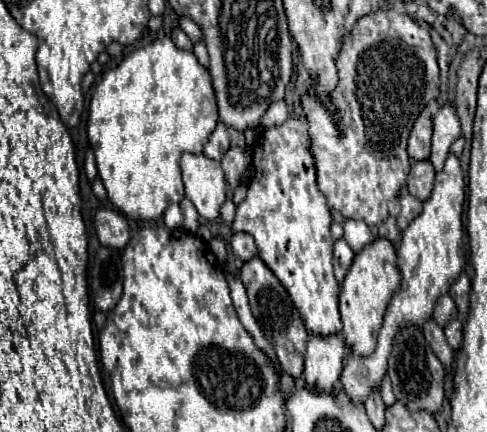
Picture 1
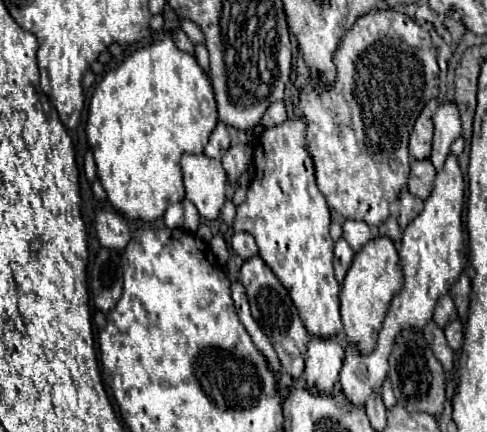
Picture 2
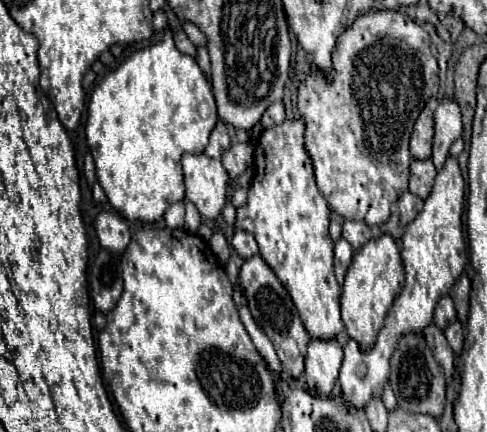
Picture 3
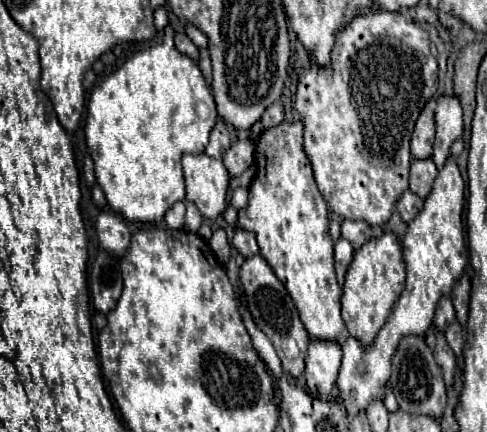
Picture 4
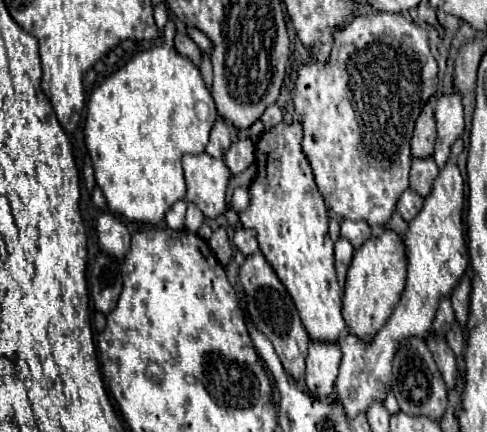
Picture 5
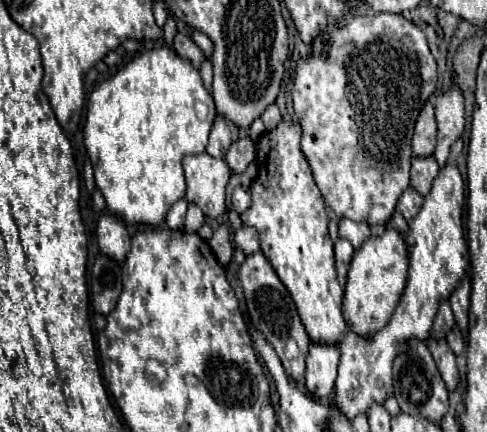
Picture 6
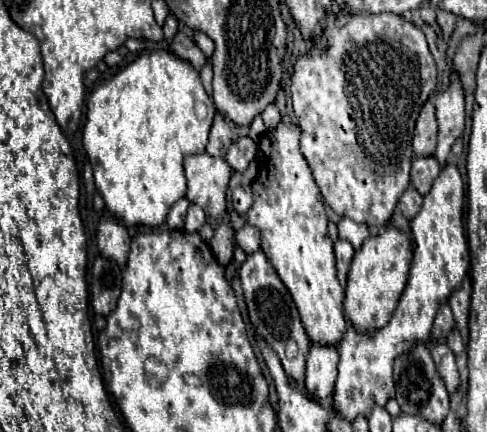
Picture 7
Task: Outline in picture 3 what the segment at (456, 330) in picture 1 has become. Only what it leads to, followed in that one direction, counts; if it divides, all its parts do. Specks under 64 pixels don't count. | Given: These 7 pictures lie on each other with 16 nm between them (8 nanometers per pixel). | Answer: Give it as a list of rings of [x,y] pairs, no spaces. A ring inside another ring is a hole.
[[[460,322],[450,324],[444,334],[446,334],[446,340],[448,340],[450,348],[452,348],[456,354],[460,354],[460,348],[464,346],[464,328],[462,328],[462,324],[460,324]]]

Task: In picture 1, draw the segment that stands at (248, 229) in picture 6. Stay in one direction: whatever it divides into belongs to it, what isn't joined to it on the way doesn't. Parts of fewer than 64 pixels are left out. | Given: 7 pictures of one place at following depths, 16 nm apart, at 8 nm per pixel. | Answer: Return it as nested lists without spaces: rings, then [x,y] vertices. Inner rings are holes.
[[[238,232],[238,234],[234,234],[230,246],[232,246],[232,252],[234,252],[236,256],[240,256],[244,262],[250,260],[250,258],[256,254],[254,238],[252,238],[250,234],[246,234],[246,232]]]

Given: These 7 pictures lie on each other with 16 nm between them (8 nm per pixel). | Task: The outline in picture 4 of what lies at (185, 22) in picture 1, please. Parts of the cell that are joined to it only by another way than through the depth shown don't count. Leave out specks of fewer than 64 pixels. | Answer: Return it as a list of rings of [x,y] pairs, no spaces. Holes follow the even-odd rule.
[[[186,26],[186,34],[190,36],[190,40],[198,46],[198,48],[204,48],[204,50],[208,50],[208,38],[196,28],[196,26]]]

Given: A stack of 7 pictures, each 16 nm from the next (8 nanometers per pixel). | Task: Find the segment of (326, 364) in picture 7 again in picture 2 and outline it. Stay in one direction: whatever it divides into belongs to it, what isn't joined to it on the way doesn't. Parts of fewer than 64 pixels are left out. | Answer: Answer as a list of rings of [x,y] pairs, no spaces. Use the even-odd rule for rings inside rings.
[[[312,336],[306,352],[304,378],[310,392],[330,394],[340,374],[340,364],[344,360],[344,346],[338,338],[318,338]]]

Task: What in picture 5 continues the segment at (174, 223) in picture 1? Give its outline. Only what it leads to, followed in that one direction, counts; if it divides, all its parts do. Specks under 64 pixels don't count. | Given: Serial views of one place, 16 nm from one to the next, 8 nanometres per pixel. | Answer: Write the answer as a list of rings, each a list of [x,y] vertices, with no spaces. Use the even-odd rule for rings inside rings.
[[[178,200],[166,214],[168,228],[184,228],[184,216],[186,216],[186,200]]]

